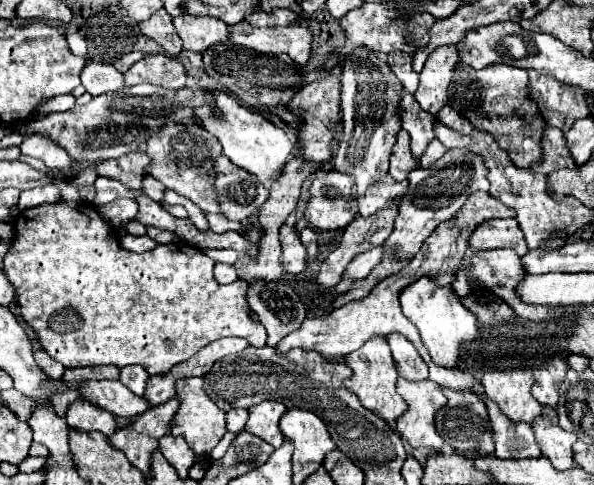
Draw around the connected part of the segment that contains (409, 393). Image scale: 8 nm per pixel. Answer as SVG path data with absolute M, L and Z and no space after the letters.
M399 378L399 394L409 408L403 418L397 418L395 432L413 448L429 446L439 452L443 440L435 430L435 410L447 402L443 386L431 380L407 382Z

